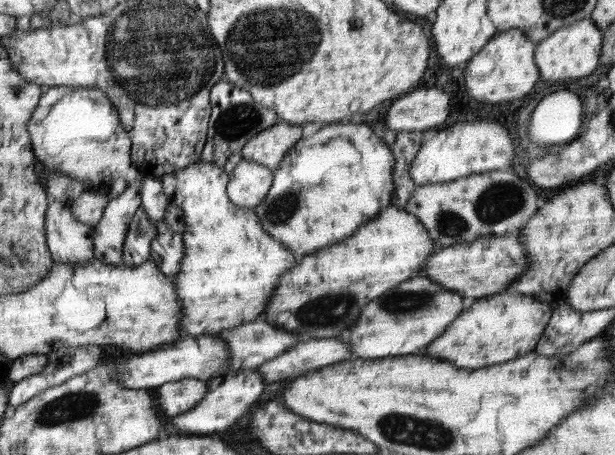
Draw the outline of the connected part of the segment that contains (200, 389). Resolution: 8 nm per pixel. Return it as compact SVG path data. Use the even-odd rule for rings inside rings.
M184 379L175 383L166 383L153 390L153 396L159 404L160 411L167 416L178 416L191 411L206 397L208 382L196 379Z

